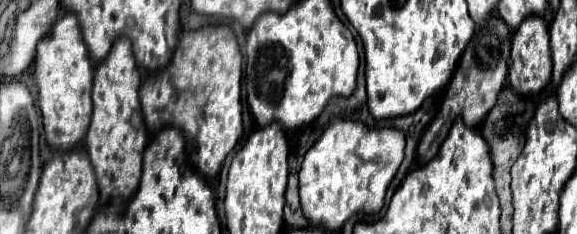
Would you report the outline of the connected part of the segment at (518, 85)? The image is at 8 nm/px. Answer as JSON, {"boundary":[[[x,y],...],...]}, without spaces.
{"boundary":[[[540,16],[526,18],[512,40],[512,54],[508,62],[508,78],[516,92],[520,94],[536,94],[544,92],[552,80],[552,52],[548,46],[548,26]]]}

